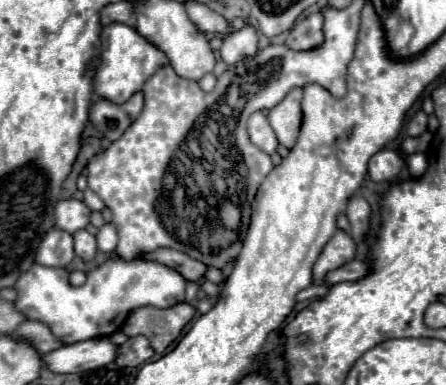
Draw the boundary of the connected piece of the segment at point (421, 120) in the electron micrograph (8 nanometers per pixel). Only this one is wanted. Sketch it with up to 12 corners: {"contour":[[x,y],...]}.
{"contour":[[419,110],[407,124],[409,136],[427,130],[427,114]]}

